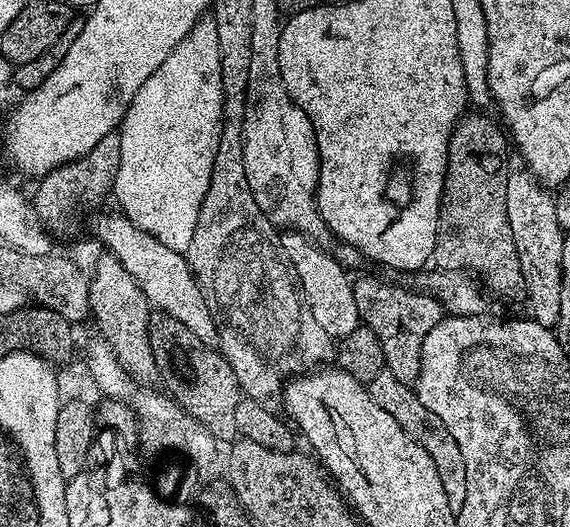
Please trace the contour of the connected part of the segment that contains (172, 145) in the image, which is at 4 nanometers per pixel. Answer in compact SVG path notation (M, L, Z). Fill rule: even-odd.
M211 16L201 17L199 23L174 47L174 51L138 87L130 107L120 122L118 136L122 143L122 159L118 163L118 175L114 198L119 212L142 231L154 235L158 243L166 243L174 251L187 254L190 239L194 239L194 227L198 227L198 213L202 199L210 187L214 171L214 155L218 155L218 143L224 126L224 91L222 89L222 55L218 51L218 27Z

